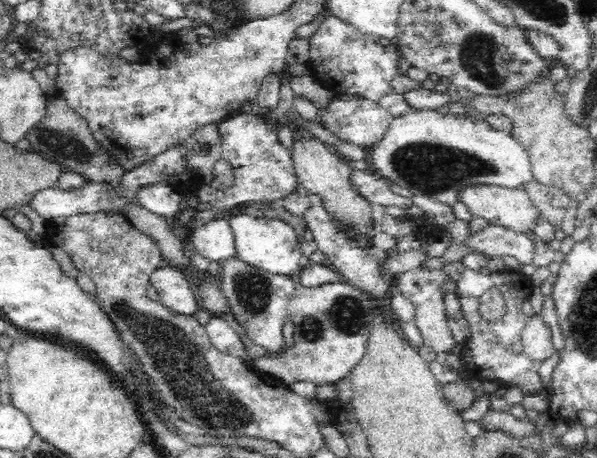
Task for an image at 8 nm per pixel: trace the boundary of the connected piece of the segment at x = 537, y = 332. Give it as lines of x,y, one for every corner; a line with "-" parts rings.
534,313
527,319
526,325
521,331
521,344
523,351
532,361
541,363
554,355
552,332
540,313

